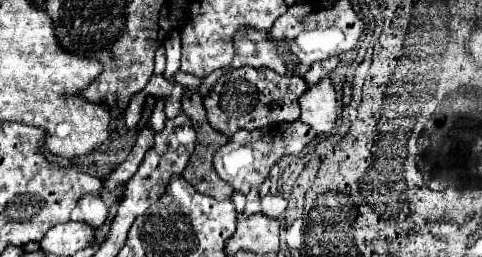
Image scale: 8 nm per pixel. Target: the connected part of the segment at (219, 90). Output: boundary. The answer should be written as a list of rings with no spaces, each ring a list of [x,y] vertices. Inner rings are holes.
[[[242,66],[226,72],[206,94],[204,108],[208,120],[222,134],[232,136],[236,130],[256,130],[268,124],[294,122],[300,116],[298,98],[308,90],[308,84],[302,76],[280,76],[268,68]]]

